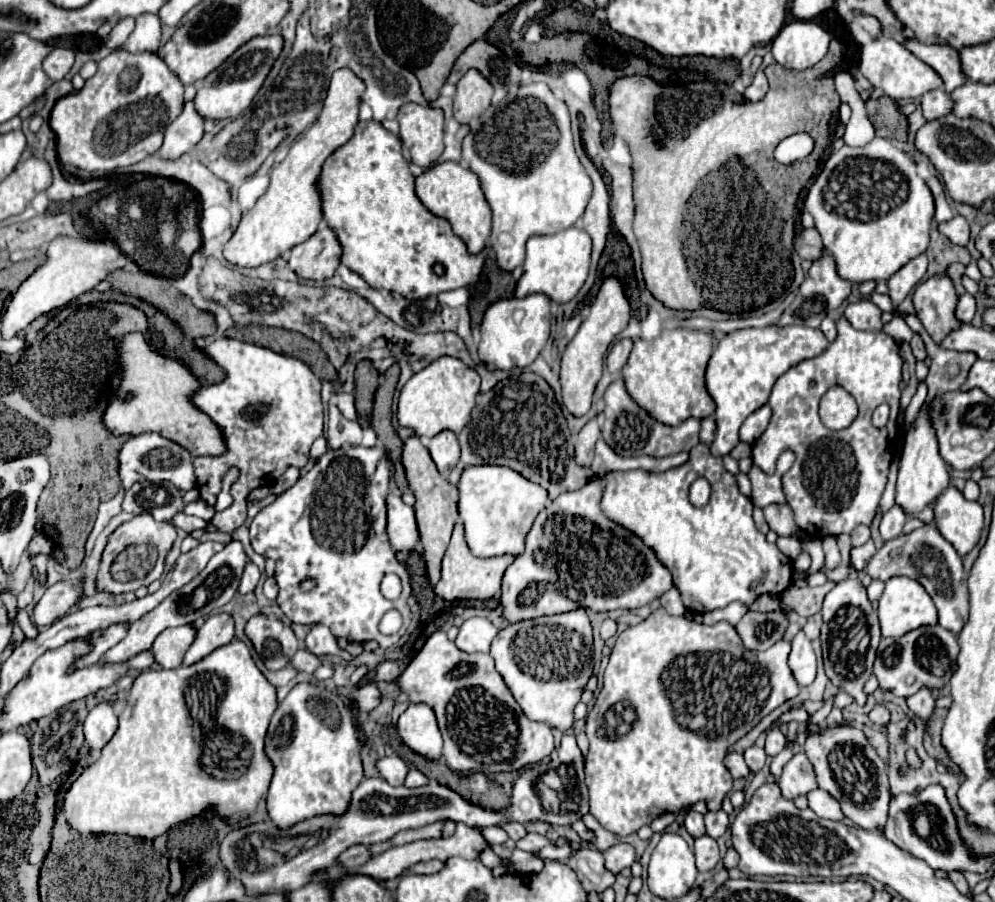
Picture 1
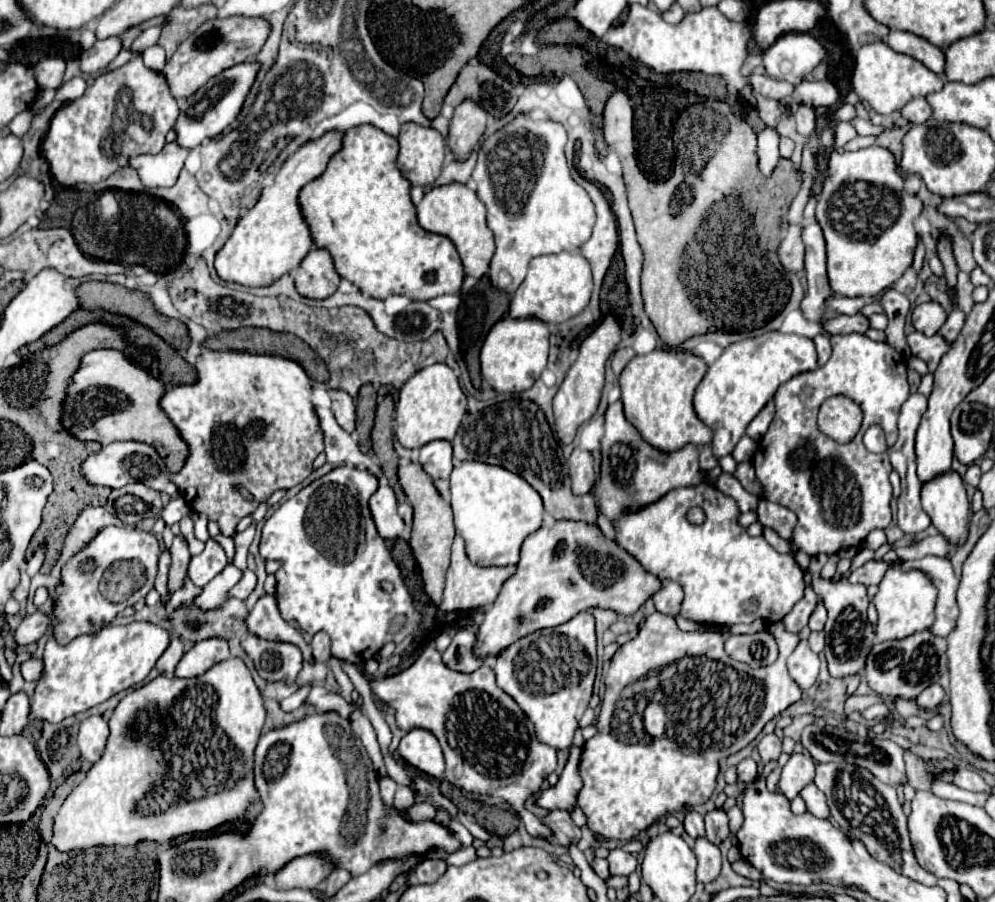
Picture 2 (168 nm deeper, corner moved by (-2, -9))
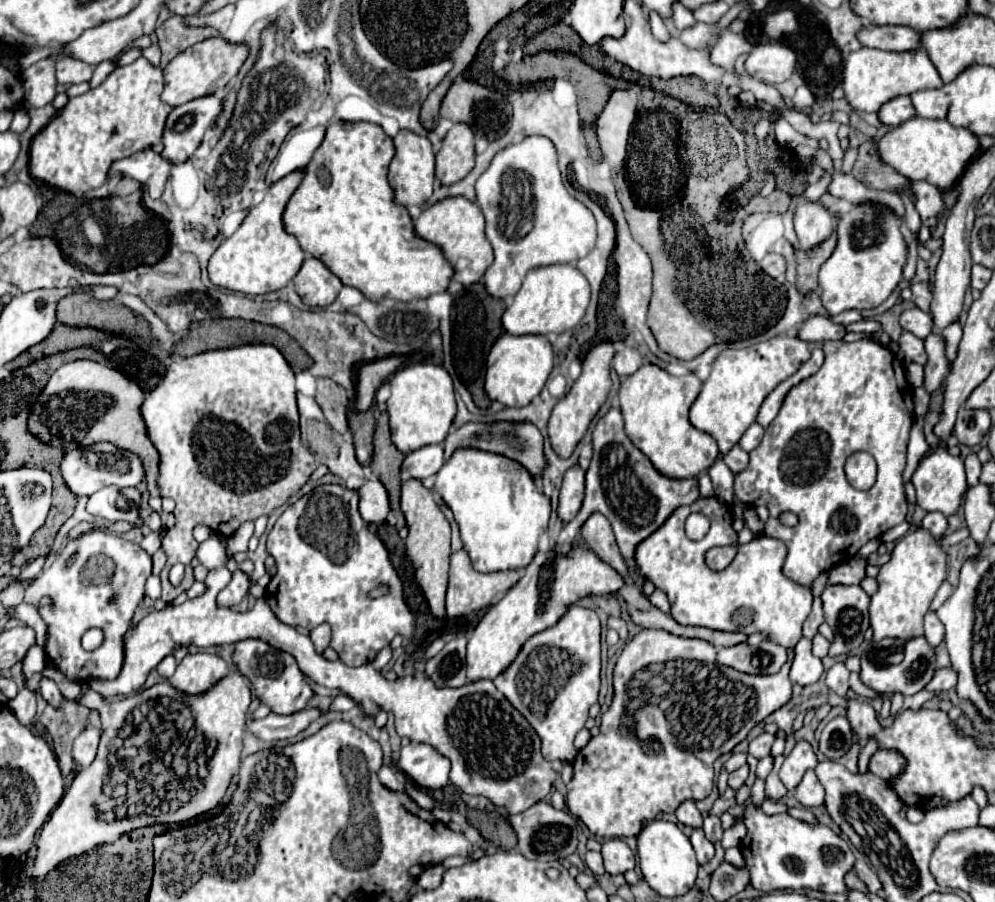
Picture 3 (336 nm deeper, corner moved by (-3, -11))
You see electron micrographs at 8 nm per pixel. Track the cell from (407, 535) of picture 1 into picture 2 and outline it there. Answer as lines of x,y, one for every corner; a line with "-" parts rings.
386,481
380,483
378,491
370,497
368,505
378,533
390,541
398,539
404,529
404,521
396,513
396,497
392,487

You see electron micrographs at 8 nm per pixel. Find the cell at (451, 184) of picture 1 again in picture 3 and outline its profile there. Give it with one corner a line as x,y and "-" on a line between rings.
447,197
433,203
415,221
415,231
425,241
431,241
443,249
447,261
455,269
453,279
463,285
477,283
485,269
493,263
493,249
485,237
485,217
479,205
467,197

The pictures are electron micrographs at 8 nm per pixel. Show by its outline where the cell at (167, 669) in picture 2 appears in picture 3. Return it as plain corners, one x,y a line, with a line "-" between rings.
167,655
159,665
157,665
157,673
163,677
163,679
169,679
173,673
175,673
175,667
177,667
177,661
173,655

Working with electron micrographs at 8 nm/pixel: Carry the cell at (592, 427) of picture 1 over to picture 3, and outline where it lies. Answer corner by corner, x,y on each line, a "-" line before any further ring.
575,465
565,473
559,497
559,517
565,523
579,513
583,497
585,497
585,471
579,465

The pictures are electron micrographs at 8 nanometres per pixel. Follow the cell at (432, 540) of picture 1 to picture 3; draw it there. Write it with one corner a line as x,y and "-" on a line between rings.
407,479
401,489
401,511
407,519
409,535
407,535
407,555
413,563
417,583
421,585
429,609
435,617
445,617
445,591
447,591
447,571
449,571
449,555
451,555
451,527
445,519
443,511
437,507
433,499
433,491
423,487
417,479

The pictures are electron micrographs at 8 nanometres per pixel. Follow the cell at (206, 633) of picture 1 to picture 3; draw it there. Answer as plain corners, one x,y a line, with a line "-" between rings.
199,651
195,655
187,655
177,665
177,671
169,683
185,693
203,693
227,673
229,667
219,655

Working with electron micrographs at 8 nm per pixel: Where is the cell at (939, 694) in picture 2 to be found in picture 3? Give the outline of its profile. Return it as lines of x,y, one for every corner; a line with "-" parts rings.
937,669
935,677
929,681
929,685
925,687
927,691
935,691
935,693
947,693
949,689
953,689
957,683
957,675
955,671
949,669

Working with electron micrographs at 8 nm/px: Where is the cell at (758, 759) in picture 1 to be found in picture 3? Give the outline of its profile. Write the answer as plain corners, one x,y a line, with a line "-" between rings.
743,765
743,767
739,767
737,771
733,771
733,773
729,775
729,787
733,787
733,789
739,789
741,785
745,785
745,781
747,781
747,775
749,775
749,765

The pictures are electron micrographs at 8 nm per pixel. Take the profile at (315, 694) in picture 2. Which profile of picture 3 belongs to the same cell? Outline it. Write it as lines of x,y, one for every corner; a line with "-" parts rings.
305,707
301,713
289,713
289,715
277,715
269,713
265,719
253,721
249,729
263,741
275,741
275,739
289,739
295,737
299,731
303,731
311,721
319,719
323,711
319,707

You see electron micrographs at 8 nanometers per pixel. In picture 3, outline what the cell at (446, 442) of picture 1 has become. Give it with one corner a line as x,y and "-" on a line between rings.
425,445
405,457
403,469
409,471
411,477
423,481
431,475
437,475
437,469
441,469
443,463
443,445

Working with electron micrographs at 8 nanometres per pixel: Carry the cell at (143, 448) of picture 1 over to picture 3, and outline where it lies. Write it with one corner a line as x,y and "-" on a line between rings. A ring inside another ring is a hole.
95,443
91,447
79,447
79,449
67,451
61,461
61,473
63,473
67,487
77,497
91,497
97,489
103,489
107,485
135,487
145,481
145,469
141,465
141,459
135,453
117,449
111,443
-
89,453
91,453
91,457
89,457

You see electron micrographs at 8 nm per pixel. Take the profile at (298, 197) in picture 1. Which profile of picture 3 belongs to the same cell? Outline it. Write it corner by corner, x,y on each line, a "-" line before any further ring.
297,169
283,177
281,181
273,183
265,199
249,209
241,227
231,237
221,241
221,245
209,259
209,279
213,285
239,291
245,295
263,295
285,287
295,277
295,273
301,269
305,253
297,237
285,231
283,211
287,207
287,201
299,187
303,175
305,171

